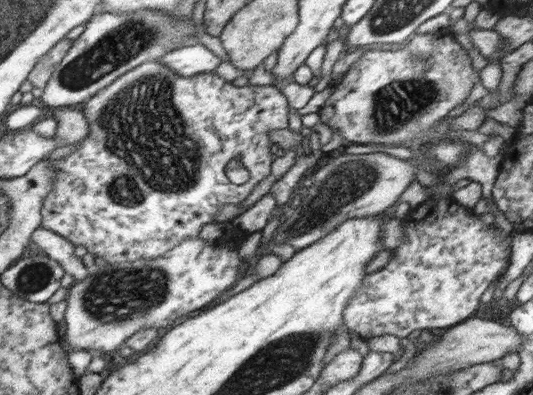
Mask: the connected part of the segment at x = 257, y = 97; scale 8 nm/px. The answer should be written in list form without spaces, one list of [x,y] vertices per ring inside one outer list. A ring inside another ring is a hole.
[[[149,61],[143,63],[137,68],[133,68],[123,76],[117,77],[86,104],[82,109],[89,121],[91,130],[89,134],[78,143],[70,155],[50,160],[50,166],[56,168],[56,177],[54,178],[53,190],[46,196],[43,202],[42,223],[40,227],[51,230],[70,240],[76,246],[84,246],[91,255],[101,257],[106,264],[135,263],[137,260],[146,259],[148,262],[163,257],[163,255],[173,251],[177,244],[184,242],[190,236],[199,236],[205,224],[215,223],[215,218],[219,210],[225,204],[239,205],[243,200],[251,196],[251,192],[259,186],[261,180],[265,180],[271,174],[274,156],[272,155],[271,144],[273,144],[270,132],[272,130],[282,130],[290,126],[289,101],[281,92],[279,86],[253,86],[251,84],[245,87],[233,86],[225,78],[221,78],[215,73],[201,73],[190,77],[184,77],[177,74],[171,67],[168,67],[163,61]],[[231,160],[242,161],[247,168],[250,179],[240,186],[233,184],[225,172]]]

